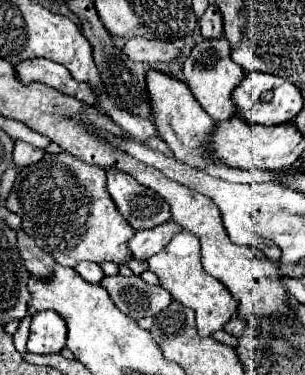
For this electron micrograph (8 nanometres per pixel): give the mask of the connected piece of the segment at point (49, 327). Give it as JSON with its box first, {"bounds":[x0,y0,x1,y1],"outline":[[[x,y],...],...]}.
{"bounds":[27,311,67,353],"outline":[[[41,311],[33,313],[31,321],[31,333],[27,341],[29,353],[59,353],[65,347],[67,339],[67,325],[57,317],[53,311]]]}

